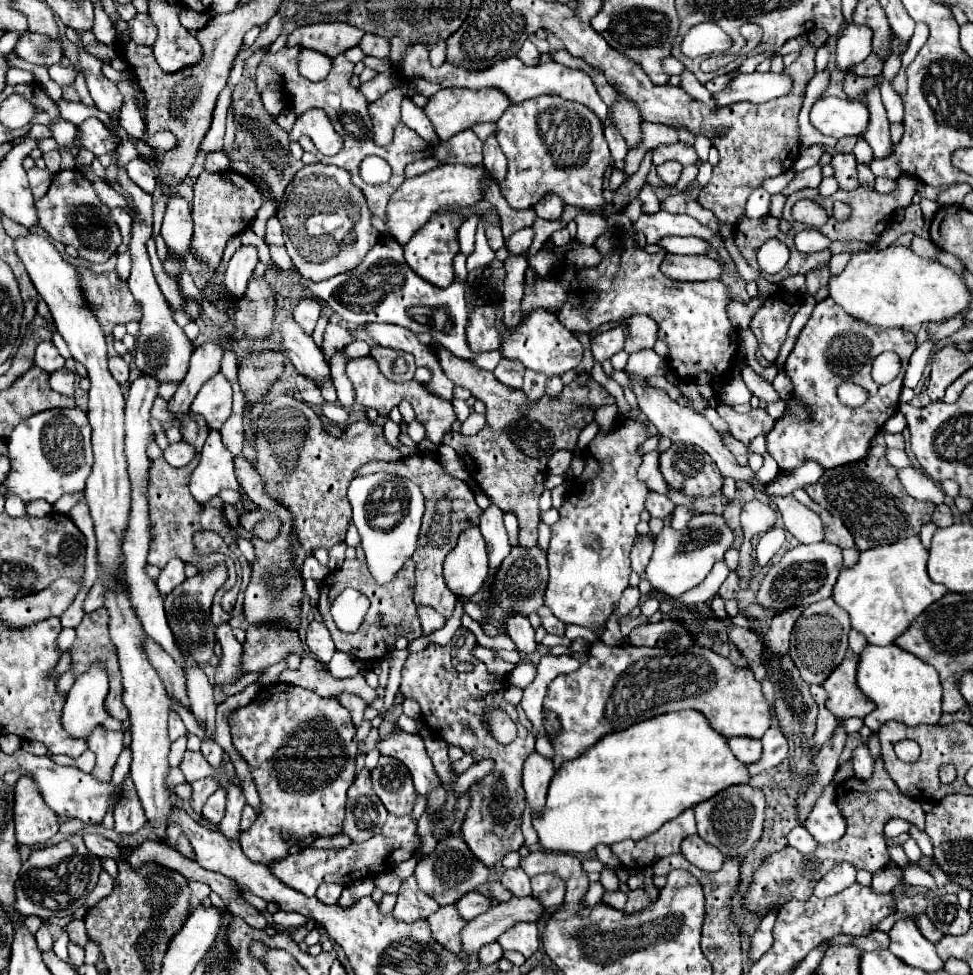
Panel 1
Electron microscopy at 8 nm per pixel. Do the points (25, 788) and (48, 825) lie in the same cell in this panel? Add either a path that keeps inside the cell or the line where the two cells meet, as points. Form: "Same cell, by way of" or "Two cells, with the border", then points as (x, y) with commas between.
Same cell, by way of (31, 811)

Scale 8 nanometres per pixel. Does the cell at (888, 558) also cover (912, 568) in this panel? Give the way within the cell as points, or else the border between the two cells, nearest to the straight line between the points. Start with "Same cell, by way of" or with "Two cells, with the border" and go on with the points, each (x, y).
Same cell, by way of (900, 563)

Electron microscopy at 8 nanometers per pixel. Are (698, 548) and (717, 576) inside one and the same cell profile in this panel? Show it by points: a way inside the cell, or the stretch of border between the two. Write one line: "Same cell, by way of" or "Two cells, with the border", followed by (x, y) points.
Two cells, with the border (674, 599), (698, 587), (713, 570), (713, 567), (719, 561), (724, 560)

